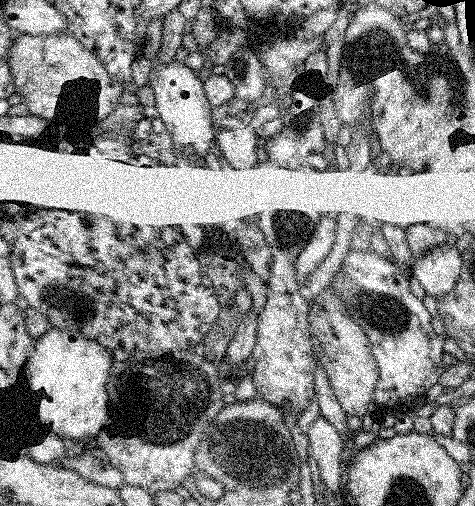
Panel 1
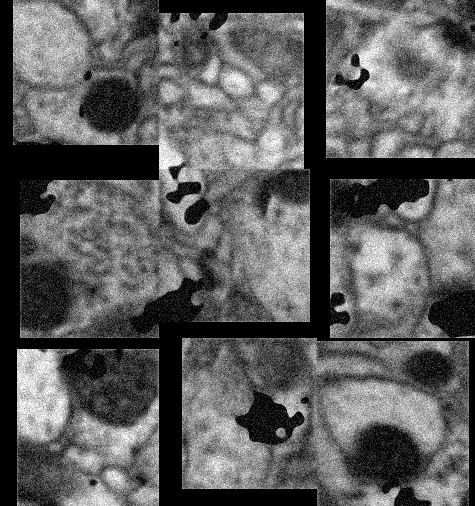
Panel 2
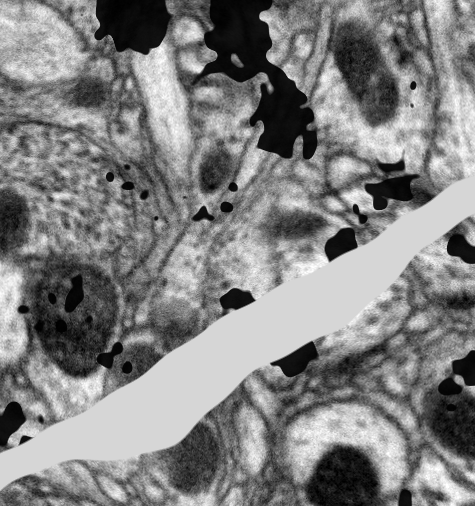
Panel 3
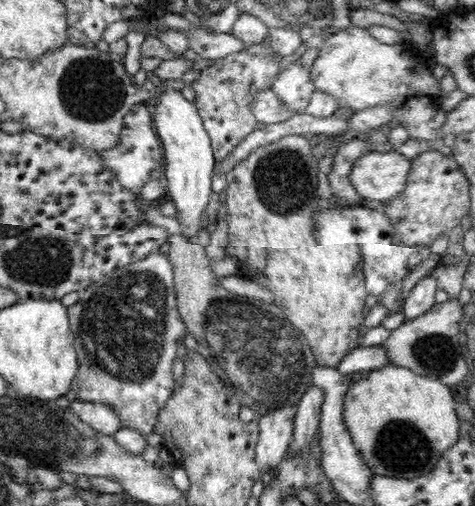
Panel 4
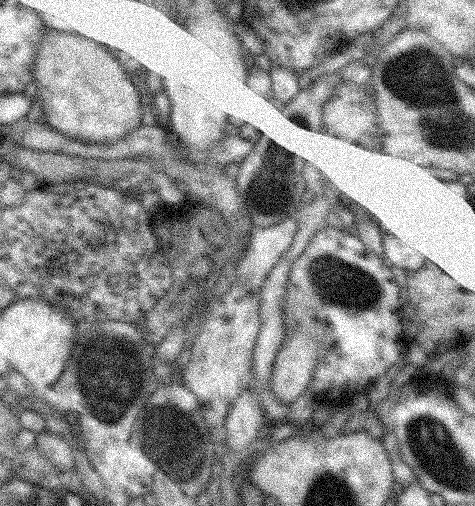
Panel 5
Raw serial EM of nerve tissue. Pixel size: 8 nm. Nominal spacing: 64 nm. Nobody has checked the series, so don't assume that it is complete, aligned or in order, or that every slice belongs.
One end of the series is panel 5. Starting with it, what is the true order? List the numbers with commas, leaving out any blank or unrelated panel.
5, 1, 3, 2, 4

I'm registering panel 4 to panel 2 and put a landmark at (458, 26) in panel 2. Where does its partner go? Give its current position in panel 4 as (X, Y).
(425, 47)

